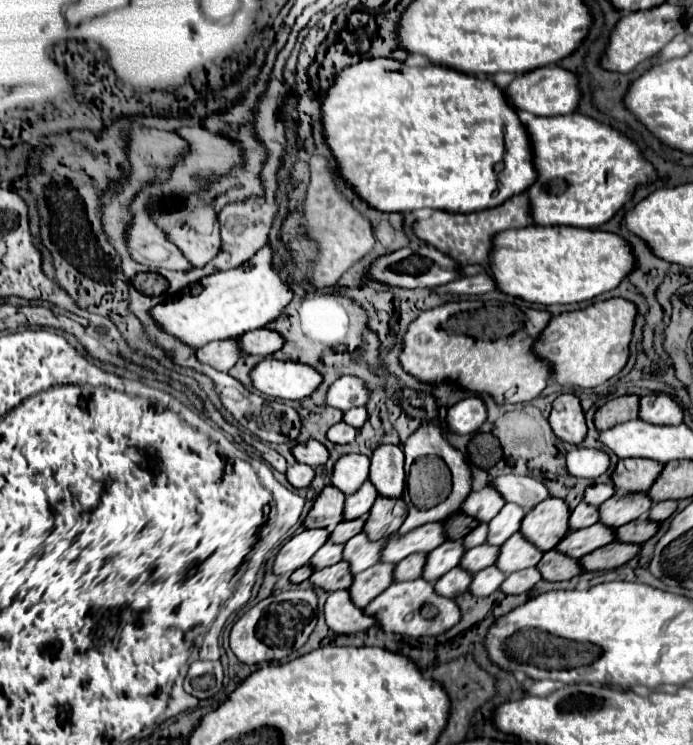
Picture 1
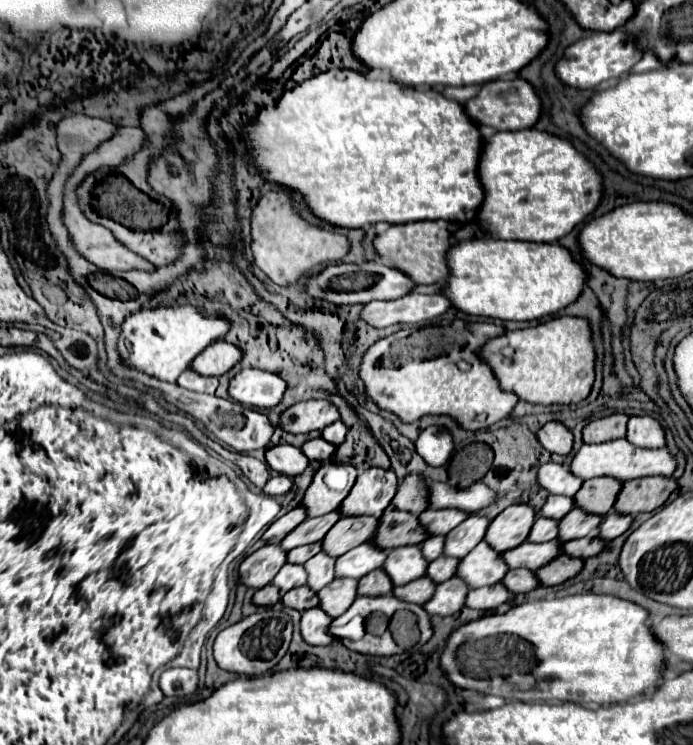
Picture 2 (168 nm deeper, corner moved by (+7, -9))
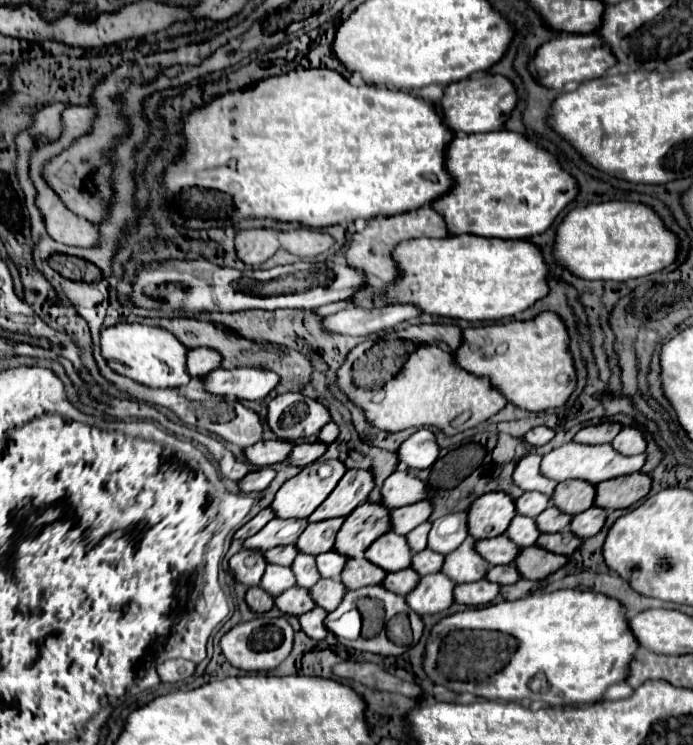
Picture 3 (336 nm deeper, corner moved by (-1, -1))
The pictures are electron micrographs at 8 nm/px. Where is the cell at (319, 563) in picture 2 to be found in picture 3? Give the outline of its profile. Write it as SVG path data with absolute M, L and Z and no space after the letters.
M300 553L294 559L294 563L290 565L290 569L294 571L294 577L296 577L296 585L298 587L310 589L320 579L320 575L316 575L316 561L314 561L314 557L308 557L304 553Z

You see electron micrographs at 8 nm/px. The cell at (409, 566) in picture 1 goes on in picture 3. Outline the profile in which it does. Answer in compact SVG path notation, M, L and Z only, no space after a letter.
M362 557L348 559L342 573L340 573L340 579L346 589L360 589L366 585L378 585L384 581L384 577L386 577L384 569L372 565L370 561L366 561Z

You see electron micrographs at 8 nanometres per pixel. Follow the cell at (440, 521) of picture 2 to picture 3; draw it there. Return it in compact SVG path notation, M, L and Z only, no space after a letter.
M420 501L420 503L412 503L412 505L404 505L404 507L392 509L390 511L392 531L398 533L398 535L408 533L416 525L424 523L428 519L430 511L432 511L432 507L428 505L428 501Z

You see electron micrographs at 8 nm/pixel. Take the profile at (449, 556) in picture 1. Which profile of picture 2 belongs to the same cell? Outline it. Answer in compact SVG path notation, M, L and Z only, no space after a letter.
M418 547L392 549L388 559L390 561L384 563L384 569L396 585L408 585L410 581L426 577L426 571L430 565L430 561L422 555Z

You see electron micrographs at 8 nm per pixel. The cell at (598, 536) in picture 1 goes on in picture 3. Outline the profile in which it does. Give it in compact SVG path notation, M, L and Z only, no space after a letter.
M504 535L492 537L492 539L480 539L474 543L474 549L490 565L508 565L508 563L512 563L512 557L516 557L516 553L520 551Z

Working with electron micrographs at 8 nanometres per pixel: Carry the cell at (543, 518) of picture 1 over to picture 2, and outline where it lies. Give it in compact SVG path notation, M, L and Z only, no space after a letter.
M526 503L506 507L488 527L486 541L500 553L510 551L528 541L536 517L536 511Z

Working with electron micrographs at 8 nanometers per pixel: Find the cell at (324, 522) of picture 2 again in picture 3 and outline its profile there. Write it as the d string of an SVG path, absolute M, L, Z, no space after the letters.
M272 519L268 521L268 525L264 525L264 529L248 537L242 547L250 551L268 551L276 545L292 545L296 541L296 535L300 535L306 525L306 519Z

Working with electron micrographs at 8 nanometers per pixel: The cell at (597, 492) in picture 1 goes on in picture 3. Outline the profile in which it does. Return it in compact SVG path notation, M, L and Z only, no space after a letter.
M524 493L518 499L514 499L514 507L518 515L536 517L536 513L542 513L548 505L548 495L542 493Z

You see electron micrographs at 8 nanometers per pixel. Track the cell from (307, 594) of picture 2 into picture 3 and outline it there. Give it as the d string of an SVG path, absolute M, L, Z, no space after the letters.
M292 587L292 589L284 591L280 597L274 599L274 603L284 615L296 615L296 617L300 617L302 613L312 611L316 607L310 593L300 587Z

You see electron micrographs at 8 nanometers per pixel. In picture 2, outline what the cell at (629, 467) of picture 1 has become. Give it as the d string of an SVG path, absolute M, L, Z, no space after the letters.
M596 477L588 479L580 493L576 493L576 505L588 513L604 515L614 511L614 503L624 487L624 481L614 477Z

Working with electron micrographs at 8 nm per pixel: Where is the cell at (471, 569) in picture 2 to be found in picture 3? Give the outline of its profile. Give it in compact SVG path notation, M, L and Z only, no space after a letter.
M466 537L466 541L456 551L444 557L444 565L440 571L454 583L468 583L468 581L484 579L484 573L490 567L486 561L480 561L480 557L472 551L474 541L476 539Z

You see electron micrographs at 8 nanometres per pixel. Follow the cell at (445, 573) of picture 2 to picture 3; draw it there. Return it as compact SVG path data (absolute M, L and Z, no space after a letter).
M424 549L424 551L416 553L416 555L412 555L410 567L416 573L420 573L420 575L428 575L428 573L436 573L436 571L442 569L442 559L444 557L440 553L434 553L430 549Z

